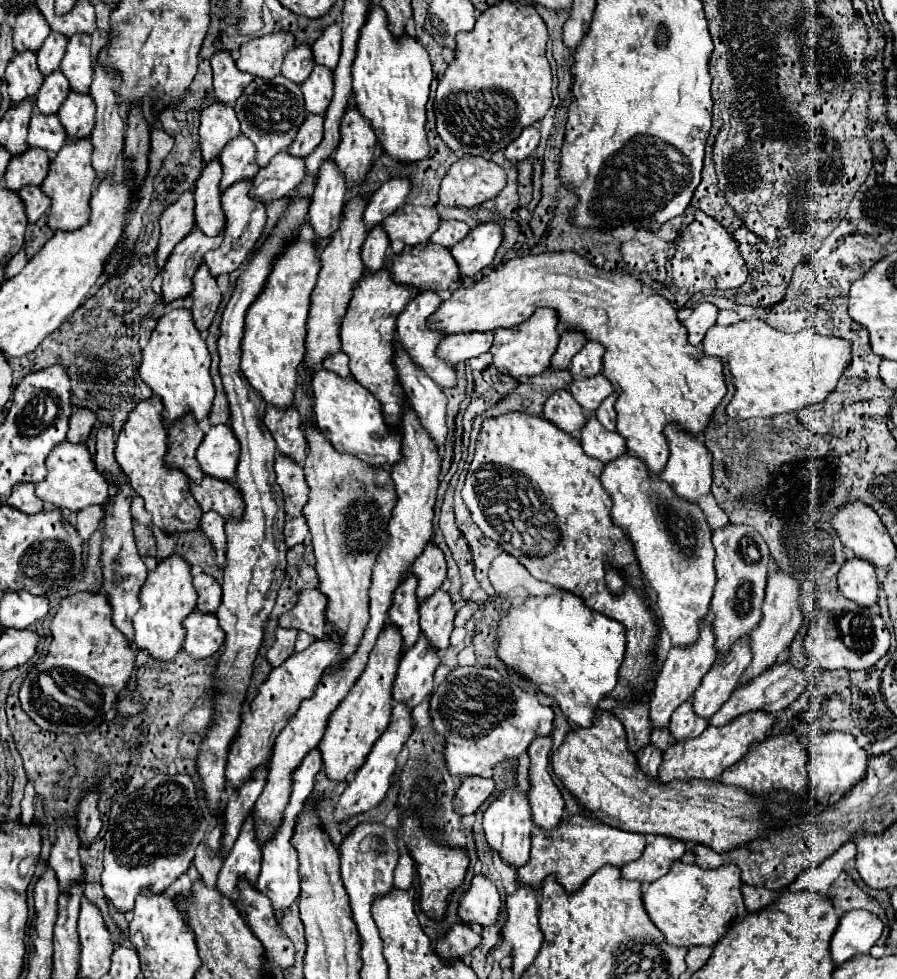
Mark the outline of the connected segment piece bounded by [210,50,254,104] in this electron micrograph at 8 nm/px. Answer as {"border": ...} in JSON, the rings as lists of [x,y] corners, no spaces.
{"border":[[[228,50],[214,52],[210,60],[212,72],[214,72],[214,92],[216,100],[224,104],[232,104],[238,100],[238,96],[244,92],[244,88],[254,80],[248,72],[242,72],[236,68],[234,58]]]}

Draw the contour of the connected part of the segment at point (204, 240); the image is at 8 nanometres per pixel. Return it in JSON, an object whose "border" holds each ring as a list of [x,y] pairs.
{"border":[[[194,226],[190,234],[182,242],[178,242],[178,246],[170,254],[162,272],[164,276],[162,300],[164,302],[174,302],[192,292],[192,278],[194,278],[196,268],[202,264],[202,256],[208,250],[218,248],[218,244],[222,244],[222,236],[224,236],[224,230],[218,236],[210,238],[198,232],[198,226]]]}

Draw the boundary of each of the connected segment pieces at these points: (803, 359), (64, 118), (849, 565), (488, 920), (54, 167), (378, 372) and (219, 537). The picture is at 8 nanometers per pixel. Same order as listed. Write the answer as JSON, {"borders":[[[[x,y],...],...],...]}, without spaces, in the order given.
{"borders":[[[[758,318],[742,320],[732,326],[712,326],[706,332],[702,348],[704,354],[718,356],[730,364],[736,394],[726,414],[736,420],[754,416],[772,418],[822,402],[834,392],[842,372],[852,362],[852,344],[846,338],[822,336],[810,328],[788,334]]],[[[70,90],[66,100],[62,102],[62,108],[58,110],[58,116],[70,138],[82,138],[90,136],[94,128],[94,112],[96,104],[90,94]]],[[[852,558],[842,566],[842,570],[838,572],[838,588],[848,600],[854,600],[856,604],[868,608],[872,604],[878,604],[876,570],[864,560]]],[[[476,872],[470,882],[470,888],[460,898],[458,916],[466,924],[478,922],[480,926],[488,926],[498,920],[498,912],[500,912],[500,894],[496,886],[492,884],[492,880],[488,880],[488,876]]],[[[68,140],[56,158],[50,162],[46,180],[40,184],[44,194],[52,198],[52,208],[48,214],[48,224],[54,230],[76,230],[90,220],[90,196],[96,184],[96,172],[92,168],[92,142],[86,140]]],[[[378,224],[368,232],[368,238],[362,246],[362,260],[364,266],[370,270],[366,272],[356,284],[354,292],[340,328],[340,344],[342,352],[348,354],[350,358],[350,372],[352,376],[364,384],[382,404],[384,416],[388,424],[394,424],[398,428],[400,416],[404,410],[404,390],[398,382],[398,374],[394,370],[392,358],[394,358],[394,328],[396,328],[396,318],[398,314],[406,308],[406,304],[418,294],[416,288],[410,288],[406,284],[396,284],[390,280],[390,272],[384,268],[384,260],[390,248],[390,240],[386,238],[384,228]]],[[[204,512],[200,520],[200,528],[206,532],[206,536],[212,540],[218,556],[216,562],[222,568],[224,566],[224,552],[226,552],[226,532],[224,532],[224,520],[218,516],[218,512]]]]}

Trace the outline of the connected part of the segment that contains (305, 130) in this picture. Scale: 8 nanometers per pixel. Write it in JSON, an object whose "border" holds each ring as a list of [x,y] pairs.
{"border":[[[308,112],[302,128],[298,130],[296,140],[290,144],[288,150],[294,156],[302,156],[302,158],[308,156],[322,140],[322,122],[324,122],[322,116],[314,116],[312,112]]]}

